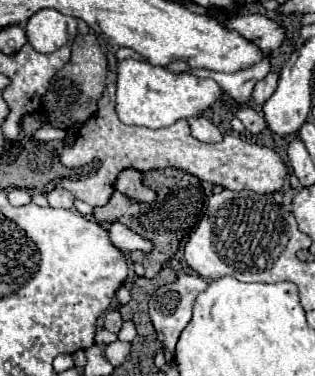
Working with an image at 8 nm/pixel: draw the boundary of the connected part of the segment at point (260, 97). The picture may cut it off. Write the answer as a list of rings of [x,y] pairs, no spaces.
[[[270,72],[264,80],[260,80],[260,82],[254,86],[254,90],[252,90],[254,102],[256,102],[258,106],[262,106],[262,104],[274,94],[276,86],[278,86],[278,74],[276,74],[276,72]]]

